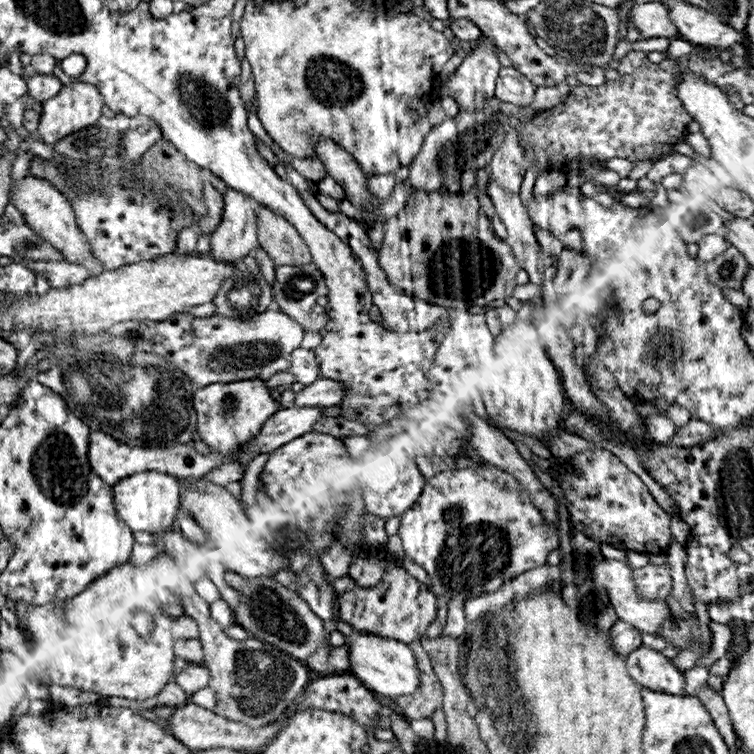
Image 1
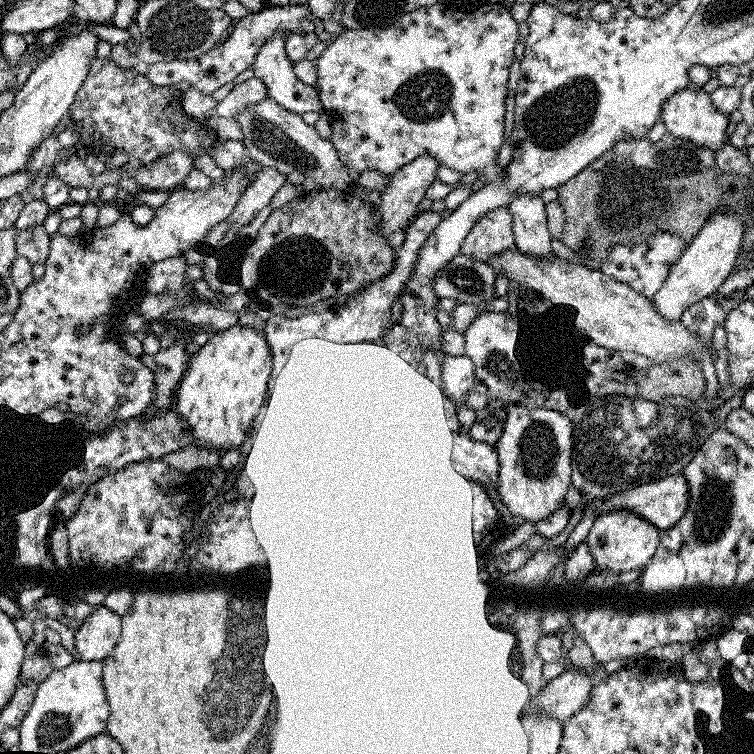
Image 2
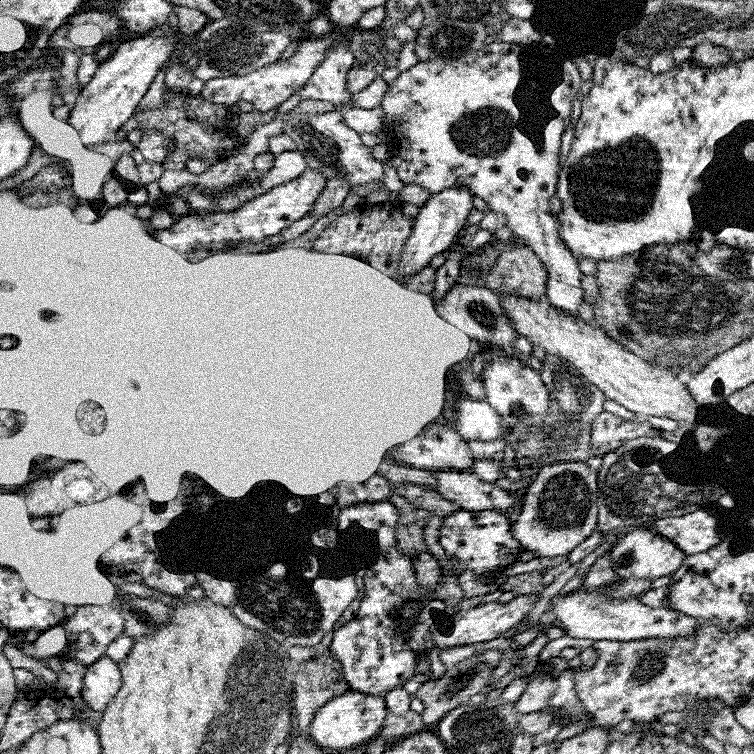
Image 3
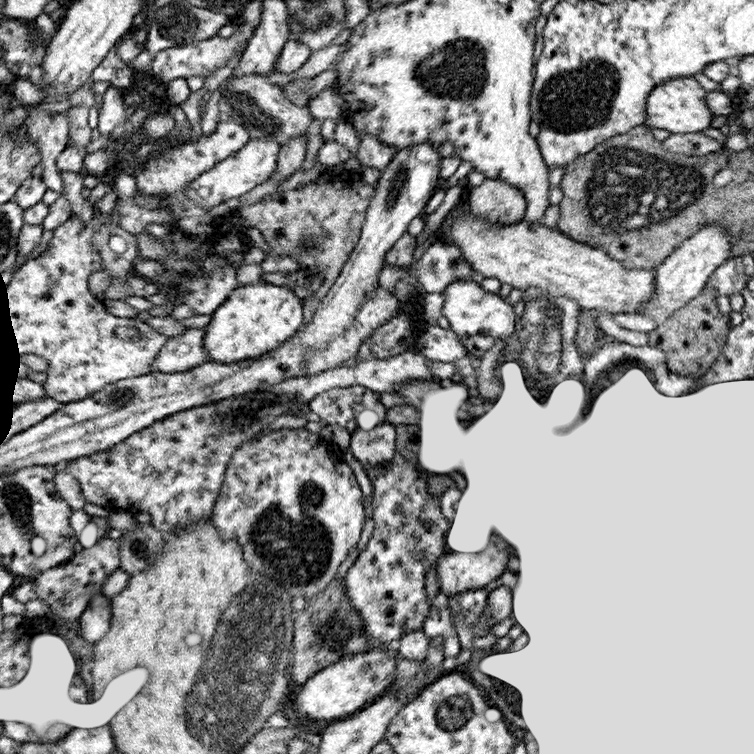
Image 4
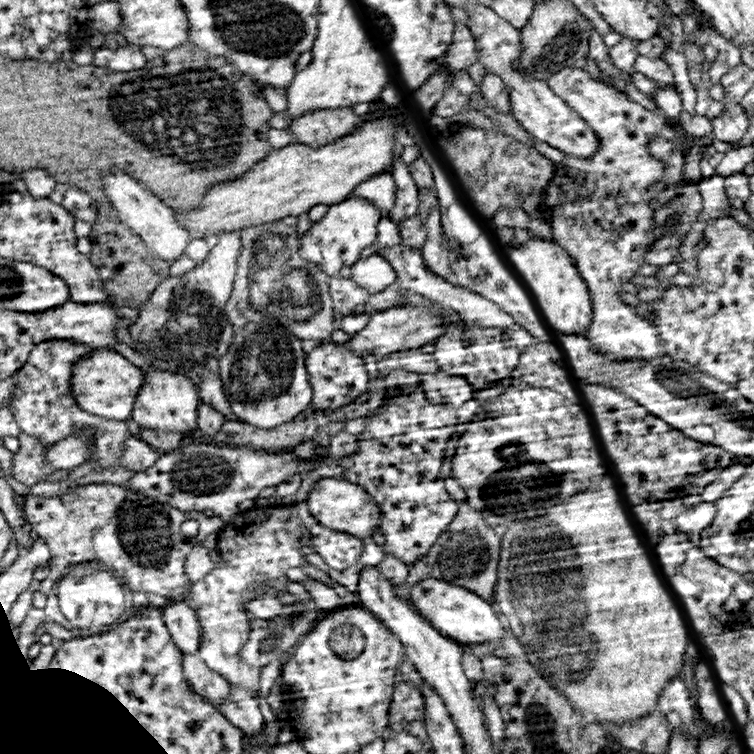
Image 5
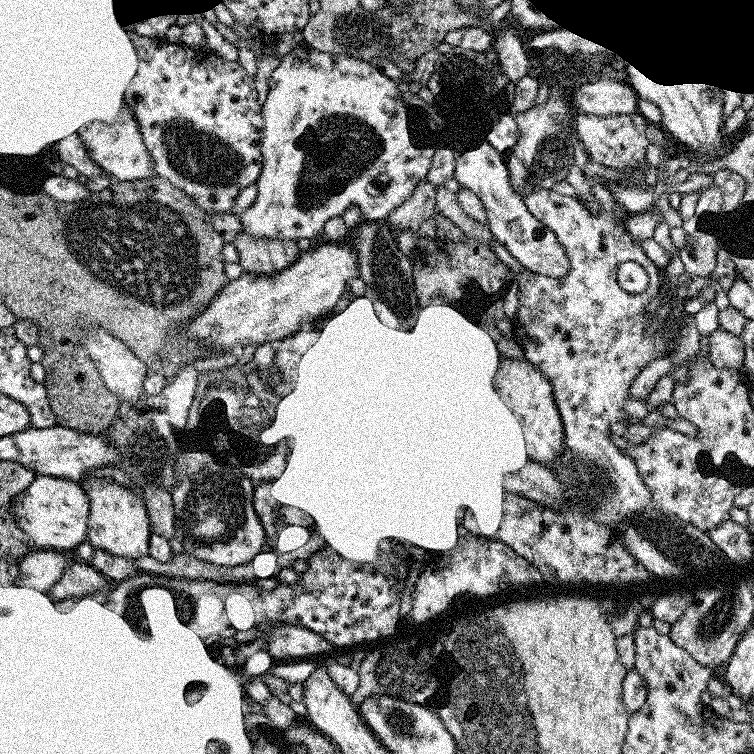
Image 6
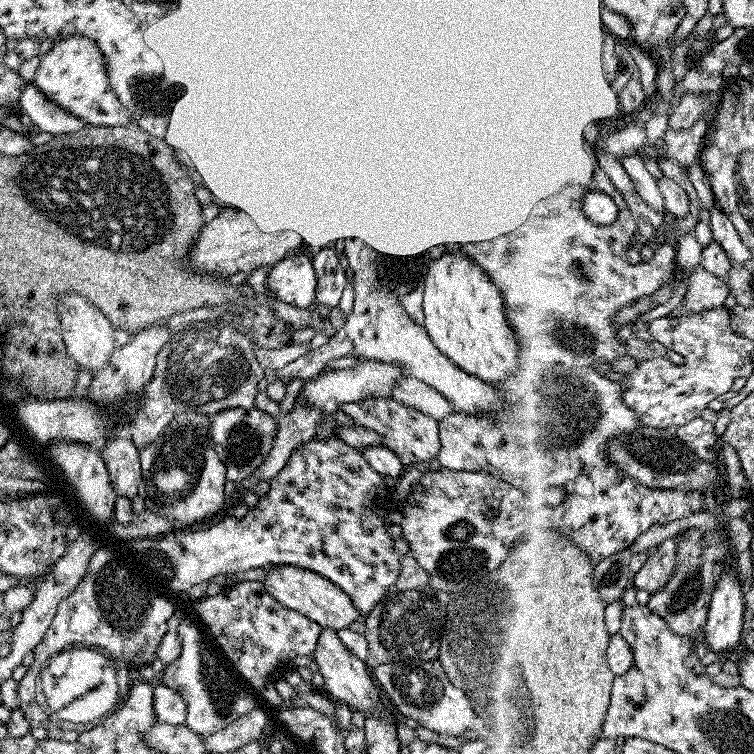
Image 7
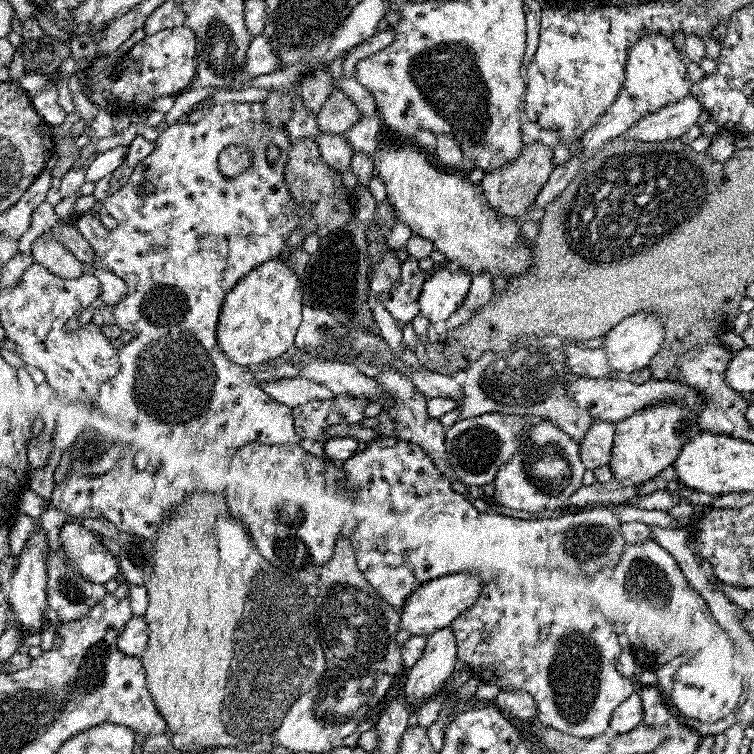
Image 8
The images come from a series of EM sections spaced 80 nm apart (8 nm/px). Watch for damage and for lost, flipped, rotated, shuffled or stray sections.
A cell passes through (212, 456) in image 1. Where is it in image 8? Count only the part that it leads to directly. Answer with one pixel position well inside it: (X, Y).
(709, 463)

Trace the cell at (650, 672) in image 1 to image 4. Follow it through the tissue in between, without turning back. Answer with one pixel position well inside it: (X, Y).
(95, 621)

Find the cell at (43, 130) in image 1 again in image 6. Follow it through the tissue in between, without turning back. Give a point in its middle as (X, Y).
(110, 131)

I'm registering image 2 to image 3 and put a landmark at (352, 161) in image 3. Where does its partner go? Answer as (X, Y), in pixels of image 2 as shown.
(298, 143)

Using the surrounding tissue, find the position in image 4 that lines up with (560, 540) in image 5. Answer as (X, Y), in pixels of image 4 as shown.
(243, 597)

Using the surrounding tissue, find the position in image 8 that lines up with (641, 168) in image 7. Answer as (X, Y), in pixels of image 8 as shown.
(103, 155)

